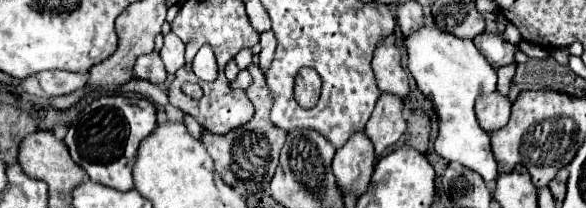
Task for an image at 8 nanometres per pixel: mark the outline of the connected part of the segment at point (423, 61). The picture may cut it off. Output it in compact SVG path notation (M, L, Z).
M436 25L416 27L410 35L404 37L404 45L408 53L408 69L418 89L434 103L438 113L440 135L434 145L436 153L446 161L456 161L476 171L486 181L486 185L492 187L500 171L490 149L490 135L480 129L476 121L474 103L480 95L496 91L496 71L474 47L472 39L460 39L452 33L440 31Z

